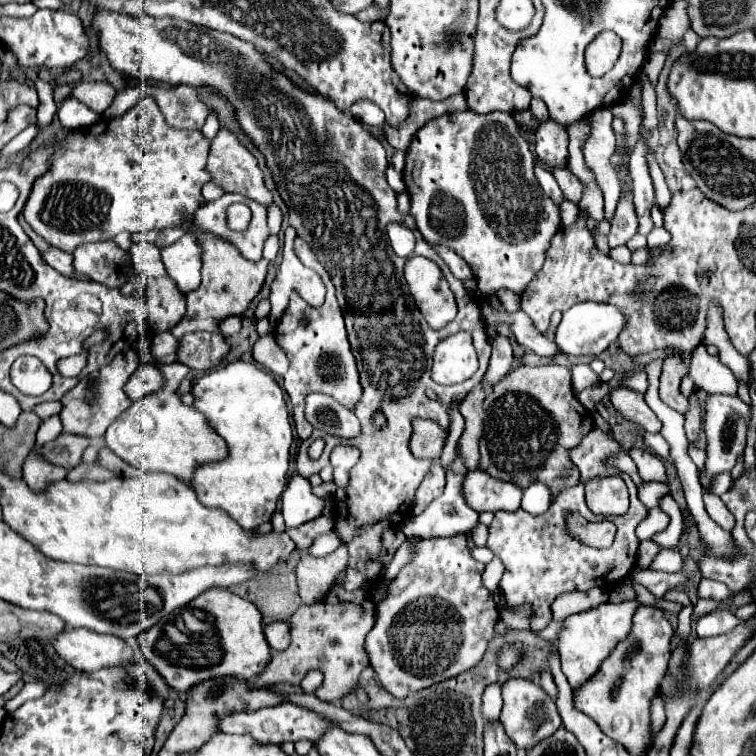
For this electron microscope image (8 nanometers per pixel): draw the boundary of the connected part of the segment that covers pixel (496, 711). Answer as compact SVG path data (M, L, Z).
M489 685L483 693L483 717L489 723L499 723L501 715L501 687L499 685Z

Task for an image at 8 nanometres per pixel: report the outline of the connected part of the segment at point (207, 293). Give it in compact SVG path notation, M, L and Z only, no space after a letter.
M201 235L201 247L205 247L205 259L201 269L203 281L197 291L187 293L187 313L173 329L169 329L169 333L173 333L175 337L181 337L189 331L217 331L217 323L221 319L245 313L253 297L259 293L267 275L265 259L249 263L247 259L241 259L239 251L231 243L225 243L223 239Z

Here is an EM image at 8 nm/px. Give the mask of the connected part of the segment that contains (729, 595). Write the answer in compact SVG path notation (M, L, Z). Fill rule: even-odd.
M701 579L699 583L699 597L709 597L715 601L729 601L735 597L735 591L731 591L725 583L713 581L713 579Z

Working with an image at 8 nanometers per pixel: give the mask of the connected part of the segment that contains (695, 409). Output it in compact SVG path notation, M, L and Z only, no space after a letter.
M697 395L689 397L689 401L693 403L693 407L685 415L685 431L687 431L687 439L693 443L693 441L697 441L697 435L701 429L701 403L699 403Z

